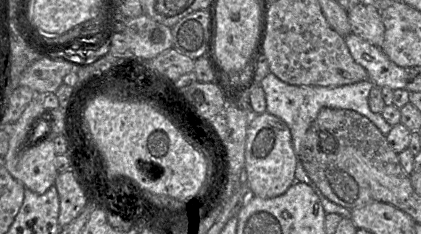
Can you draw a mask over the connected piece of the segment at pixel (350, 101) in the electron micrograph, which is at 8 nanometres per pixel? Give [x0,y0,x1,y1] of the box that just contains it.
[260,72,393,218]

